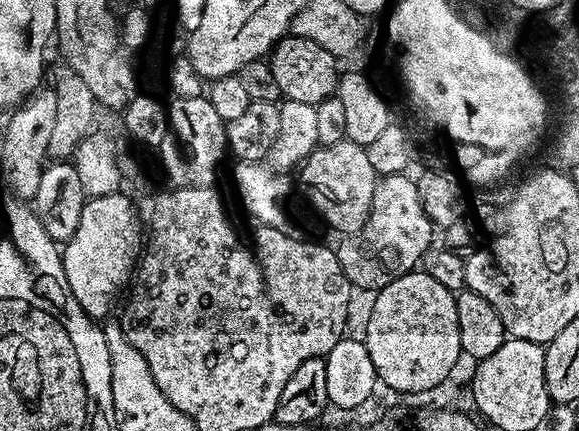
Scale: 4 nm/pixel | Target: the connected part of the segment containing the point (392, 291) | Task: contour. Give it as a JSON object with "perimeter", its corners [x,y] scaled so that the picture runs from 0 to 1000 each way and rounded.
{"perimeter":[[[725,629],[698,633],[668,666],[649,673],[644,719],[627,789],[660,896],[686,910],[720,910],[770,882],[789,835],[798,835],[784,673],[751,657]]]}

